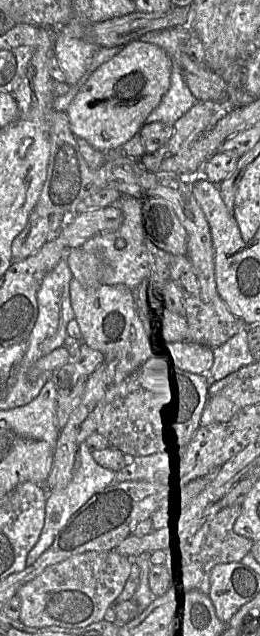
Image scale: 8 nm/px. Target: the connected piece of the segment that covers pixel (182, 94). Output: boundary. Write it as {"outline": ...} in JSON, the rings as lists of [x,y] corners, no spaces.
{"outline":[[[171,60],[170,87],[159,105],[147,117],[146,124],[156,121],[174,124],[198,101],[191,93],[178,62]]]}

